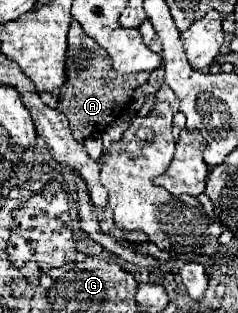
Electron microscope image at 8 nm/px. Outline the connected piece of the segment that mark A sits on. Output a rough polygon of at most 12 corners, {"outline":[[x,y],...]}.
{"outline":[[72,21],[66,83],[42,103],[76,141],[102,133],[150,73],[120,77]]}

